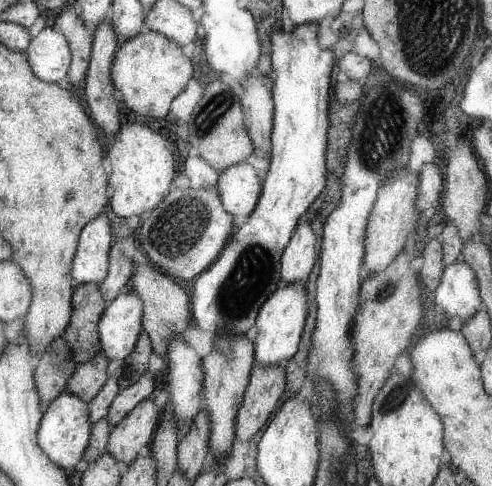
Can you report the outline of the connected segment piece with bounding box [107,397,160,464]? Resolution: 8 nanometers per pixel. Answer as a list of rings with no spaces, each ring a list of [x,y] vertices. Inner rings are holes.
[[[152,397],[138,403],[118,426],[111,429],[107,440],[107,453],[120,462],[134,463],[138,450],[150,444],[154,430],[160,422],[160,410]]]

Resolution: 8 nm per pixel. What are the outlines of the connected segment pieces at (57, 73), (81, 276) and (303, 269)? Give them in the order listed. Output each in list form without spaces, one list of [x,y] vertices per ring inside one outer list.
[[[45,27],[26,50],[32,72],[44,82],[60,82],[68,74],[70,47],[62,32]]]
[[[105,213],[86,224],[79,236],[78,250],[70,272],[75,285],[100,284],[107,278],[110,246],[112,234]]]
[[[304,216],[304,219],[300,220],[294,238],[291,239],[283,252],[280,263],[282,285],[306,282],[318,256],[320,256],[316,234],[312,232],[310,222],[306,222],[306,220],[310,220],[310,218]]]

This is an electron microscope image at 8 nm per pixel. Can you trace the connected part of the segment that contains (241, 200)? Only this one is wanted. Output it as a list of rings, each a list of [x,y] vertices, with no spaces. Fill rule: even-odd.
[[[248,161],[222,170],[216,186],[223,206],[232,216],[246,218],[258,206],[262,182]]]

